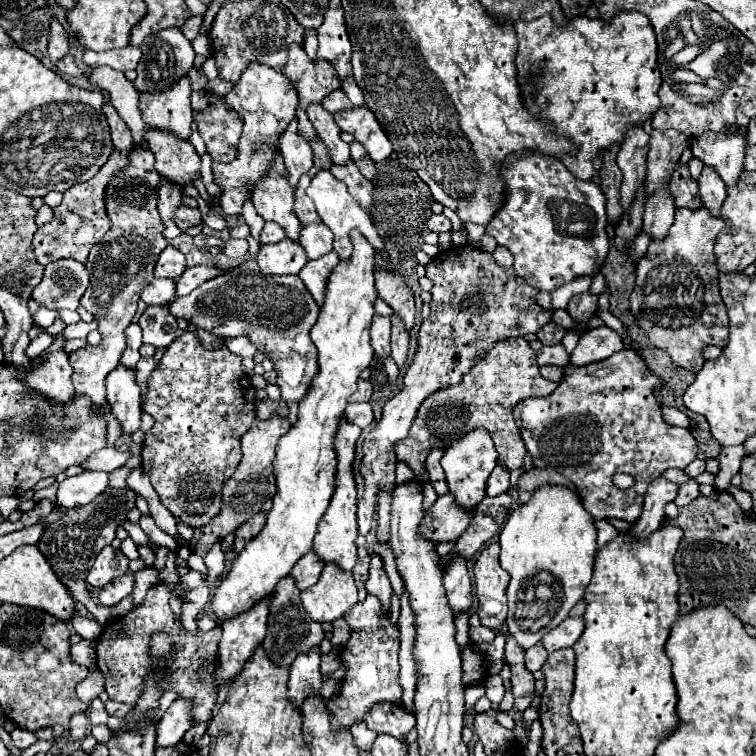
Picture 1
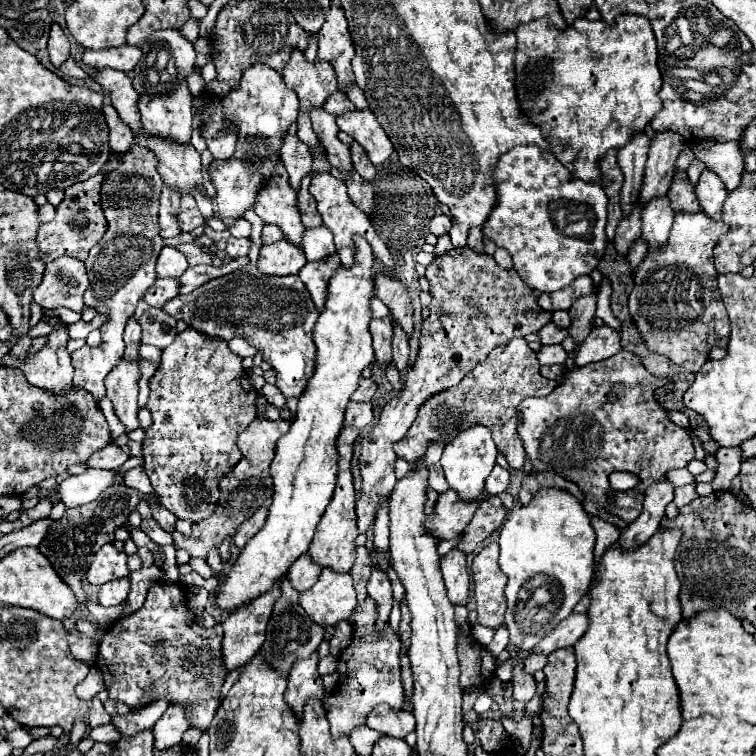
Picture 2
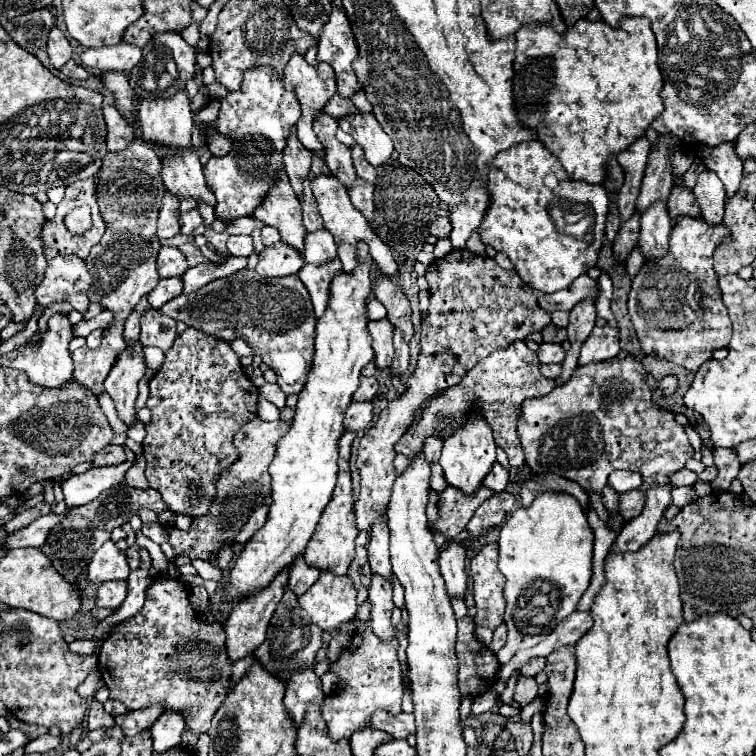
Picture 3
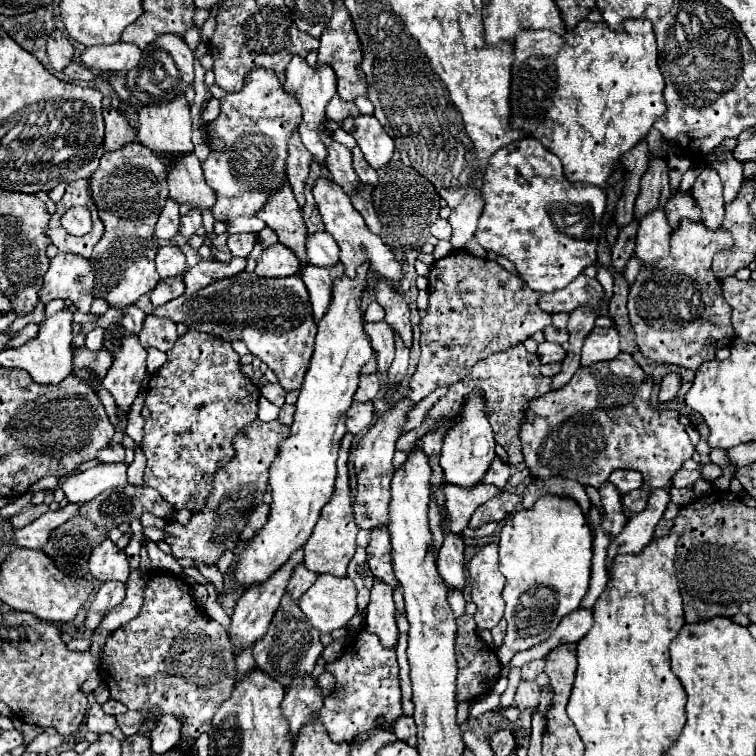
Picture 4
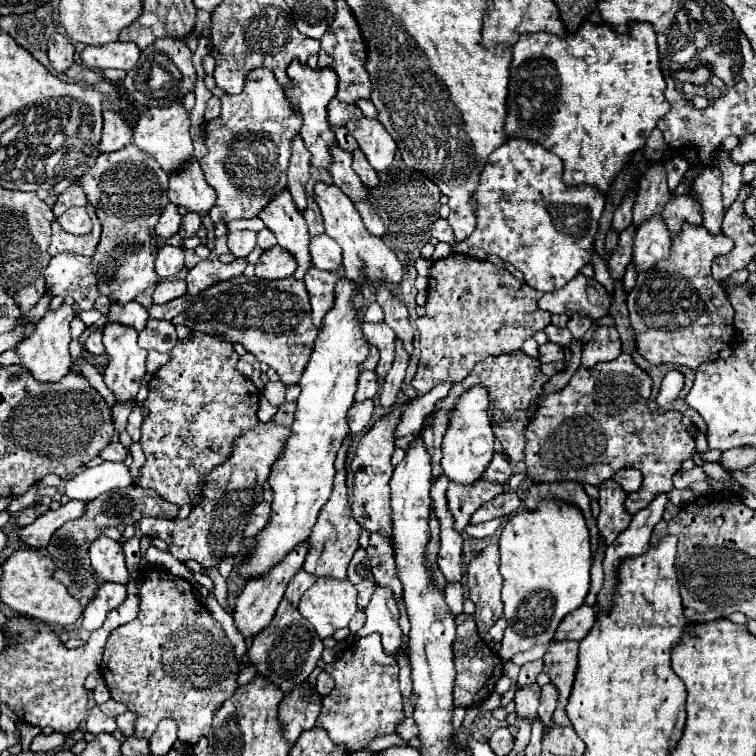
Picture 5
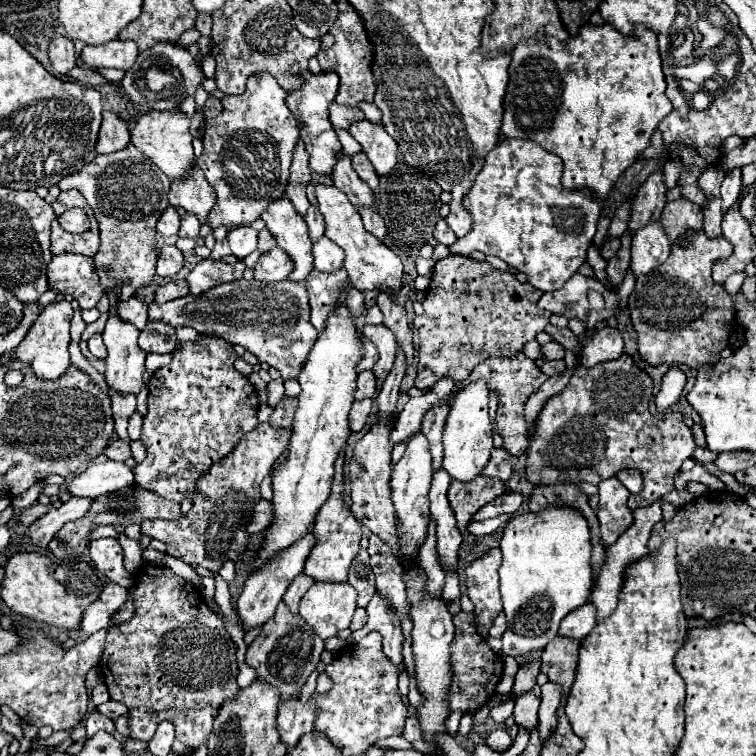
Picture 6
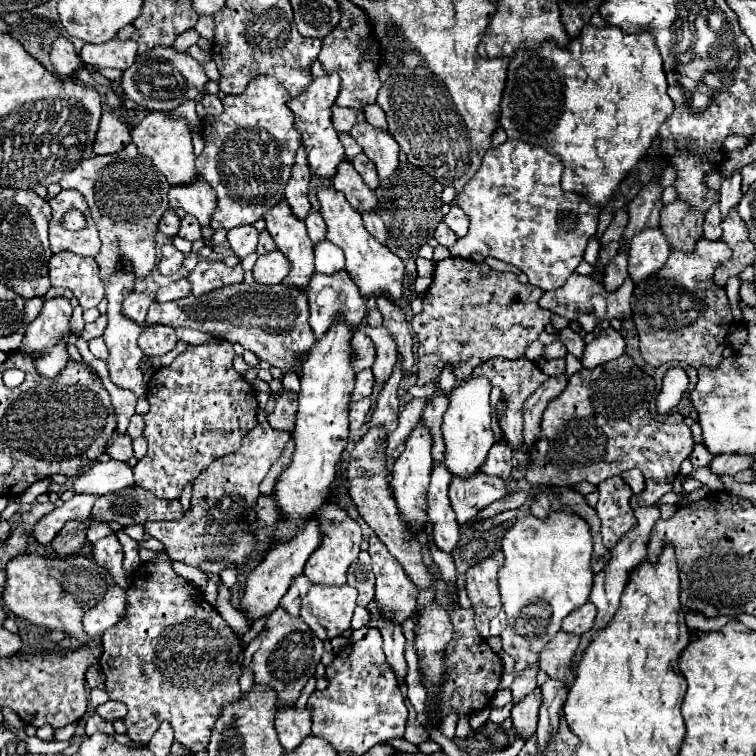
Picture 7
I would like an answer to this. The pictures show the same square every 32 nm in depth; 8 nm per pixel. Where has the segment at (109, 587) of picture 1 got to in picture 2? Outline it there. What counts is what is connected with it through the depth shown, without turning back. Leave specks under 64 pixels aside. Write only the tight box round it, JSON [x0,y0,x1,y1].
[98,578,130,606]

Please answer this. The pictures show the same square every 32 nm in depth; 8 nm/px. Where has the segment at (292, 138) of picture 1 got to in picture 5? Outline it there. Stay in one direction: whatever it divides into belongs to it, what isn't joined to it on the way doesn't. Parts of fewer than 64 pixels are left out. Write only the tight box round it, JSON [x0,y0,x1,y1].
[288,136,310,212]

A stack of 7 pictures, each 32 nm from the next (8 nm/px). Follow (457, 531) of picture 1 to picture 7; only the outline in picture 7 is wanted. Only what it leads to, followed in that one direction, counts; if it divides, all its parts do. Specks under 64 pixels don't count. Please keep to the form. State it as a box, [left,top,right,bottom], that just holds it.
[450,472,504,524]

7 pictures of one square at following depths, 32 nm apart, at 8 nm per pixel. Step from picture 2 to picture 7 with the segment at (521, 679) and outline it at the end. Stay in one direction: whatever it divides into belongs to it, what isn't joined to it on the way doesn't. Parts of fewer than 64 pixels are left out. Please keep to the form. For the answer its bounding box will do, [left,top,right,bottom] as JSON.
[512,688,542,740]

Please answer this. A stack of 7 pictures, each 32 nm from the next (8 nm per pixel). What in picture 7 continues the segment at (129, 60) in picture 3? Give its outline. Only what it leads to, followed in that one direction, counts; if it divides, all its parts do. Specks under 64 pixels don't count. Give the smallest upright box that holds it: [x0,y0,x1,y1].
[80,38,138,70]

